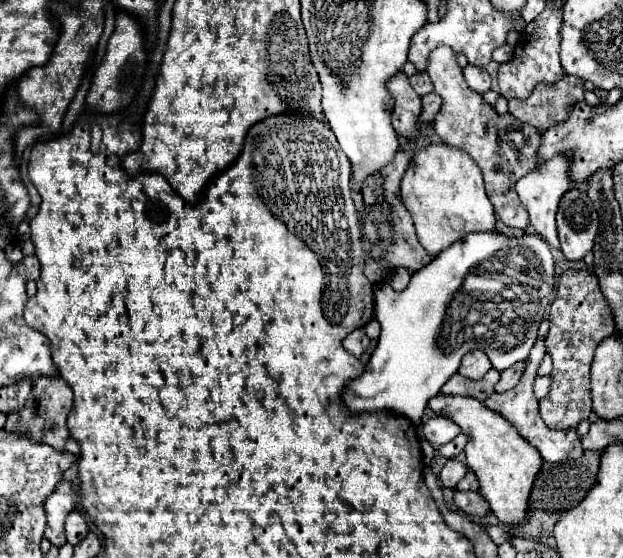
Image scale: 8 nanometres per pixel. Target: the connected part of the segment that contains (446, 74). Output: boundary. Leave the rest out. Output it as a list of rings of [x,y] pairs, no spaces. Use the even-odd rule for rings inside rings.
[[[437,46],[427,60],[427,74],[435,86],[435,92],[443,98],[443,106],[435,116],[435,134],[443,144],[465,150],[481,168],[485,178],[485,190],[495,206],[497,216],[509,228],[527,228],[529,218],[523,210],[515,182],[529,174],[535,166],[535,150],[539,148],[539,132],[533,126],[519,122],[511,114],[497,114],[479,92],[471,90],[465,80],[461,66],[457,64],[457,54],[449,46]]]

